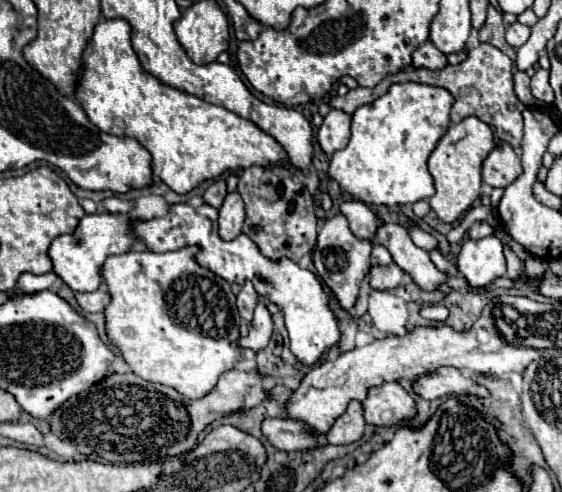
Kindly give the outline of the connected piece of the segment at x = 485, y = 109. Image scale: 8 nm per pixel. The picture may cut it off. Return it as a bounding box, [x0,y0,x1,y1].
[330,44,524,150]

